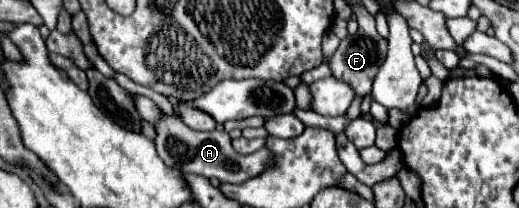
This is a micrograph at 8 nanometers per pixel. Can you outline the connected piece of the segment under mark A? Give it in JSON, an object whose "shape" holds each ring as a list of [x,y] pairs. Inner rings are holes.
{"shape":[[[165,115],[157,123],[155,131],[157,131],[157,139],[155,139],[157,155],[165,161],[165,165],[175,167],[179,171],[197,173],[207,179],[215,177],[223,183],[243,183],[251,177],[261,175],[265,169],[269,169],[273,165],[273,153],[267,147],[263,147],[251,155],[239,155],[231,147],[231,137],[225,131],[199,133],[199,131],[193,131],[187,125],[183,125],[181,117],[177,117],[177,115]]]}

